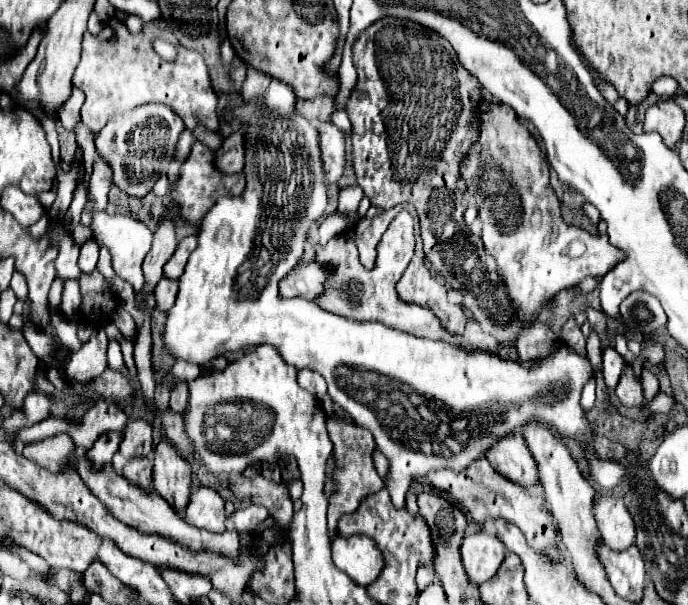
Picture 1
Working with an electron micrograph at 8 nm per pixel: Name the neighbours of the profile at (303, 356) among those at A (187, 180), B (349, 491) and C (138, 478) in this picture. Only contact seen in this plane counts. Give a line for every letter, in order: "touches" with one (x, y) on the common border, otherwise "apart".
A: touches (223, 196)
B: touches (363, 427)
C: apart

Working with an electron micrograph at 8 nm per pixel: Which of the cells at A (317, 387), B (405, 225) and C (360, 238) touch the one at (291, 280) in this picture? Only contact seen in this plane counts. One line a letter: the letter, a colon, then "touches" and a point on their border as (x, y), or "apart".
A: apart
B: touches (326, 274)
C: apart

